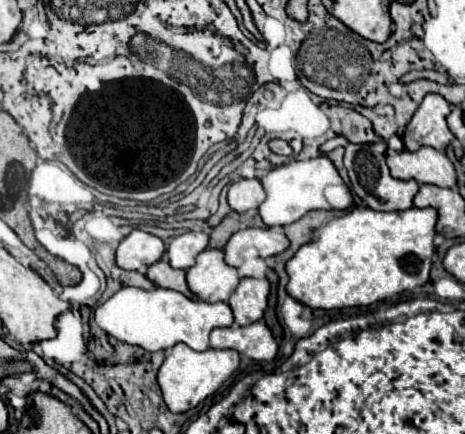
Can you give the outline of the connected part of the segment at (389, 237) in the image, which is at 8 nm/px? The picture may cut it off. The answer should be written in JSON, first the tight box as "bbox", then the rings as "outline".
{"bbox":[287,208,435,310],"outline":[[[355,208],[319,228],[317,240],[303,244],[287,262],[287,292],[311,308],[335,310],[369,306],[403,290],[423,286],[432,267],[435,208],[377,212]]]}

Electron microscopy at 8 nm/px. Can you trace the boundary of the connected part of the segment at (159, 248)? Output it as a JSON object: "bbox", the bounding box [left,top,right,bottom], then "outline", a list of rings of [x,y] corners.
{"bbox":[117,230,165,272],"outline":[[[133,230],[117,248],[117,264],[123,270],[139,270],[143,272],[157,260],[161,260],[165,252],[163,242],[143,230]]]}

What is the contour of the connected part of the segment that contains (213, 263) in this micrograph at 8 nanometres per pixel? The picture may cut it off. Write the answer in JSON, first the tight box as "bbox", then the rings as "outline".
{"bbox":[187,248,239,302],"outline":[[[207,248],[187,270],[189,290],[203,302],[227,302],[239,284],[237,270],[227,266],[221,250]]]}

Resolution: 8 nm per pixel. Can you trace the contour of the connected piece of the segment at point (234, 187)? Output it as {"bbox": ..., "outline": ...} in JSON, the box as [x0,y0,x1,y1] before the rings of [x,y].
{"bbox":[227,178,265,214],"outline":[[[241,178],[229,186],[227,200],[229,200],[229,206],[241,214],[241,212],[259,208],[261,202],[265,200],[265,190],[257,178],[253,180]]]}

